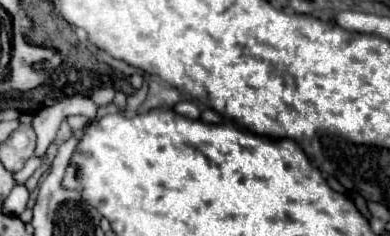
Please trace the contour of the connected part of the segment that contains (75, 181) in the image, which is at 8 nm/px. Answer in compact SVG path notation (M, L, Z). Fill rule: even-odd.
M67 166L67 172L65 172L65 178L63 178L63 186L65 188L79 188L79 172L77 172L77 166Z

